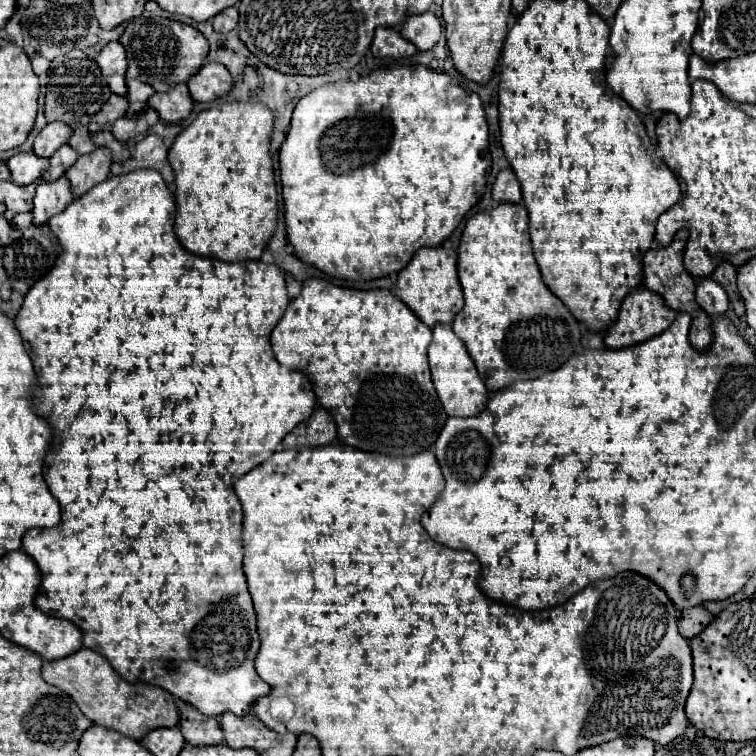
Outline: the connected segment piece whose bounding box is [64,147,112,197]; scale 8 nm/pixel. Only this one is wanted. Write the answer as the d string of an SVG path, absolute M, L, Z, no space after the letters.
M98 147L94 153L80 155L78 161L64 173L72 183L74 197L80 197L88 193L94 185L106 181L110 175L110 165L112 165L110 149Z

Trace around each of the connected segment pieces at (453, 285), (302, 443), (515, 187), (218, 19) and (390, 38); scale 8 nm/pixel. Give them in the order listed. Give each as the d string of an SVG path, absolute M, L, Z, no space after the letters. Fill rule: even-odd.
M422 247L420 251L416 251L412 261L398 273L398 289L394 289L396 297L404 301L428 327L434 327L436 323L452 323L456 313L464 305L456 261L458 257L454 251L448 251L444 247Z
M316 407L314 413L304 421L298 423L286 437L284 449L300 449L300 447L316 447L316 445L330 445L336 441L336 423L332 415L324 407Z
M508 167L508 169L502 169L492 185L492 197L496 201L502 201L502 203L520 203L522 199L522 191L520 191L520 183L514 175L514 171Z
M236 5L224 9L222 13L218 13L218 15L214 17L214 29L216 29L216 31L226 33L226 31L236 29L236 25L238 25L238 7L236 7Z
M378 27L374 33L374 41L372 41L370 51L376 57L396 57L398 59L398 57L414 55L416 47L410 41L406 41L396 29Z

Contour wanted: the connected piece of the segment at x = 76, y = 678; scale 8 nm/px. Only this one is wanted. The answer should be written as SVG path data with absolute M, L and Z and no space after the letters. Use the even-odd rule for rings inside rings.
M82 647L58 661L46 661L42 667L42 677L46 683L68 693L90 721L116 729L132 739L142 739L148 731L158 727L176 727L180 721L178 707L168 691L144 681L126 681L112 669L106 657L88 647Z

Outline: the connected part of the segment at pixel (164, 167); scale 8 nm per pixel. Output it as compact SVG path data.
M150 133L134 145L134 155L128 161L124 161L124 167L126 167L126 171L138 169L138 167L156 169L164 177L164 181L168 185L172 185L174 183L174 171L168 165L166 153L168 153L168 149L166 149L162 137L156 133Z

